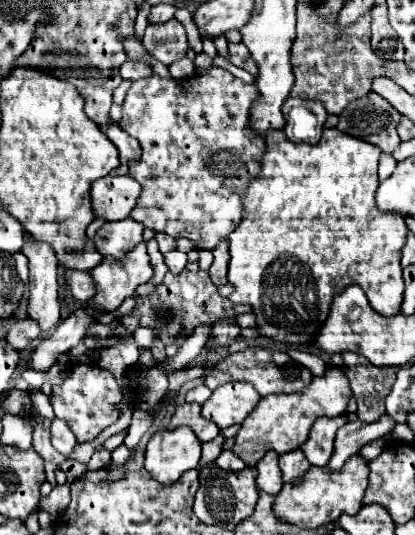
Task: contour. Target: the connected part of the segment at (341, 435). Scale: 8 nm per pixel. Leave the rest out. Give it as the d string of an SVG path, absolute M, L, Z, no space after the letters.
M384 414L378 422L372 422L372 424L366 424L366 422L360 422L360 420L346 422L336 434L336 444L334 444L330 468L332 470L342 468L344 462L350 456L354 456L364 444L390 434L394 430L394 426L396 426L396 422L388 414Z

